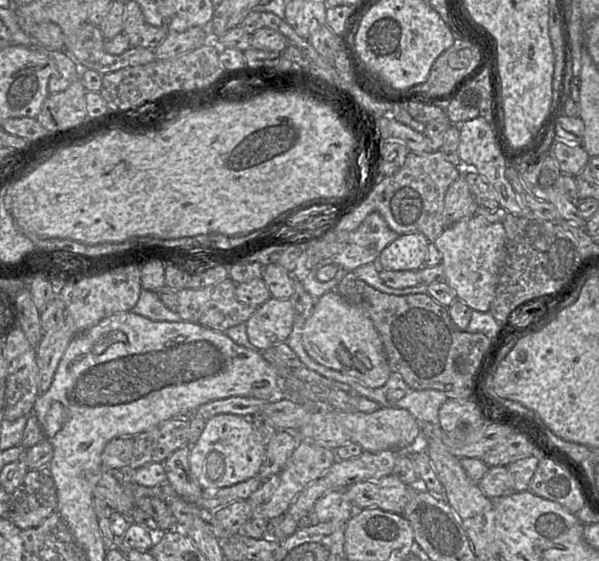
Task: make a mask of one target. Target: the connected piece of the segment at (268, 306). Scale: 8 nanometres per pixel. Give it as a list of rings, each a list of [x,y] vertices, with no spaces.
[[[270,298],[245,322],[251,348],[260,352],[286,342],[294,323],[295,309],[290,299]]]

